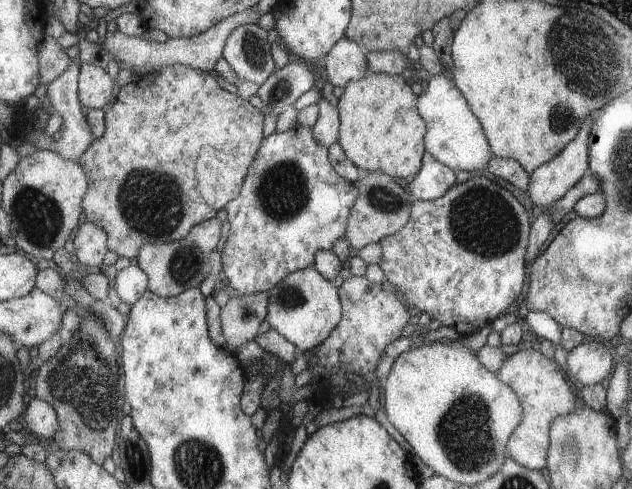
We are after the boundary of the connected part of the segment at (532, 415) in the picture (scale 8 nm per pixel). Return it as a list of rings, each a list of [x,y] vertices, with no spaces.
[[[534,349],[517,350],[505,359],[500,370],[495,373],[513,389],[524,408],[524,418],[521,419],[520,426],[508,439],[509,457],[527,469],[543,471],[548,464],[550,427],[557,416],[565,416],[571,412],[573,394],[569,392],[567,382],[563,380],[563,374],[557,370],[555,362],[547,360]]]

